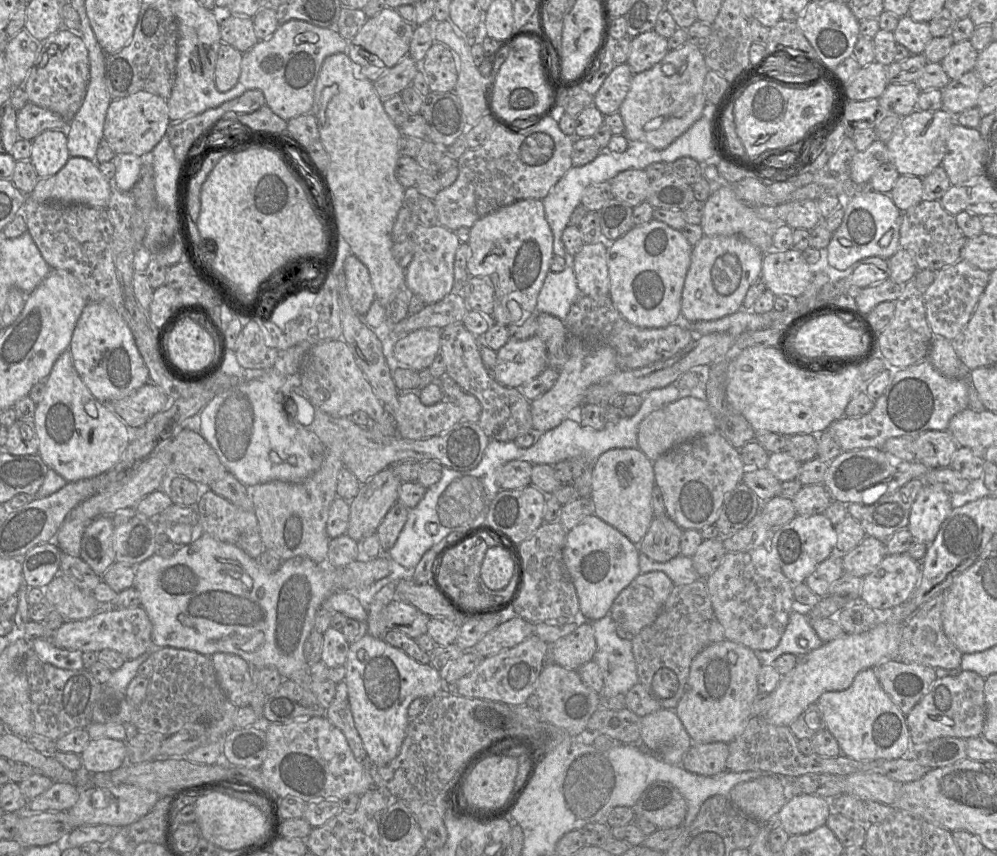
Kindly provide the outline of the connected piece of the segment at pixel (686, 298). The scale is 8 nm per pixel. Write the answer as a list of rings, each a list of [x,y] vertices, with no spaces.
[[[704,235],[691,251],[681,300],[681,317],[686,324],[722,318],[742,309],[745,295],[760,277],[764,254],[740,236]]]

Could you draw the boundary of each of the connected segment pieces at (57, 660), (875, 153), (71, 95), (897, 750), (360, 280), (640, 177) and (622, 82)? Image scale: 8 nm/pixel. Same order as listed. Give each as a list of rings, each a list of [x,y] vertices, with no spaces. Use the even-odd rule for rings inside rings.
[[[36,638],[29,643],[43,662],[66,670],[79,670],[84,667],[82,651],[59,648],[49,638]]]
[[[875,140],[867,149],[857,151],[850,164],[850,180],[865,187],[876,169],[887,161],[885,142]]]
[[[67,28],[42,40],[41,51],[22,86],[29,102],[72,120],[85,98],[90,79],[88,50],[82,39]]]
[[[872,668],[859,672],[851,686],[822,694],[819,706],[826,728],[837,740],[842,754],[857,761],[889,761],[910,755],[906,716],[881,687]]]
[[[347,251],[342,271],[352,308],[358,315],[364,316],[375,300],[369,271],[356,256]]]
[[[644,169],[620,172],[610,181],[612,197],[631,207],[646,201],[650,179]]]
[[[627,63],[616,64],[593,96],[593,105],[604,116],[618,112],[632,77],[633,73]]]

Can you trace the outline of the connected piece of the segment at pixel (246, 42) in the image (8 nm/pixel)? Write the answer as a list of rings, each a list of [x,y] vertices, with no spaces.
[[[231,15],[220,23],[220,35],[227,43],[241,53],[245,53],[258,43],[253,25],[253,17]]]

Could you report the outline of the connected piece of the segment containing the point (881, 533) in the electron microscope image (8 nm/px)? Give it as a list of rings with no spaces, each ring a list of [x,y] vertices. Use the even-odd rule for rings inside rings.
[[[912,479],[871,505],[846,504],[848,514],[860,522],[867,536],[886,542],[898,530],[907,528],[912,504],[923,487],[922,479]]]

